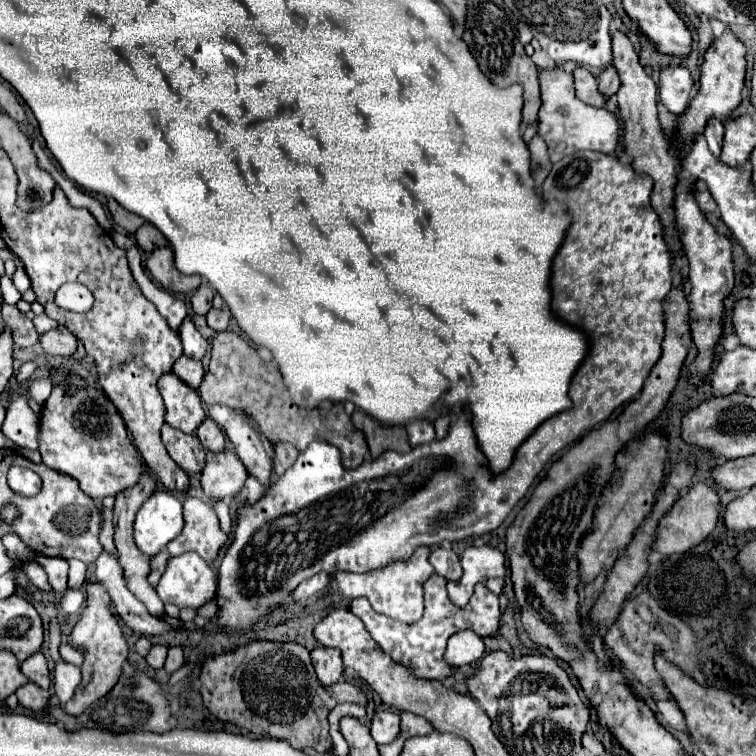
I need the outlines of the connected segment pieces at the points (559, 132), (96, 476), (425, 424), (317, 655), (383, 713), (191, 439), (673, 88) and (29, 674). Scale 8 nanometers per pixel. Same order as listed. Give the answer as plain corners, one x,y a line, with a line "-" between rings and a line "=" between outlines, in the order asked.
548,70
540,74
540,90
542,90
542,108
538,118
538,136
546,142
548,154
552,162
562,160
580,150
592,152
612,152
618,144
620,124
612,112
604,108
594,108
580,102
574,96
574,80
570,72
564,70
=
70,374
52,388
50,398
42,404
38,440
42,462
78,480
80,490
94,500
116,496
134,486
142,472
140,454
128,436
118,408
112,406
106,392
88,386
88,380
82,376
=
412,420
412,424
406,424
406,430
410,434
410,444
412,446
432,442
436,438
434,424
430,420
=
318,646
310,654
312,654
312,664
314,664
314,670
318,674
318,680
324,686
334,684
334,682
338,682
342,678
344,664
342,664
342,656
340,656
340,652
336,648
=
378,710
372,718
372,738
378,744
390,744
400,730
400,714
392,710
=
168,424
162,426
162,442
172,456
172,460
184,470
184,472
202,472
204,468
204,446
200,444
198,436
184,434
=
670,66
660,74
658,82
658,100
668,108
672,114
682,114
690,104
690,90
692,90
692,76
682,66
=
36,652
32,658
24,660
22,662
22,672
24,672
24,676
30,682
34,682
34,684
38,684
42,688
48,688
50,686
50,672
48,672
46,658
44,658
42,652

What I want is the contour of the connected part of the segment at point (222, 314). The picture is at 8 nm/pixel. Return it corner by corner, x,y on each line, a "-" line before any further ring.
226,306
222,308
212,308
208,314
206,314
206,320
208,320
208,326
214,328
214,330
226,330
228,324
230,324
230,312

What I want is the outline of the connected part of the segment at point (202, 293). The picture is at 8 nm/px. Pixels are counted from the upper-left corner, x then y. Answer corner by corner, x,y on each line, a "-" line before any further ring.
200,286
200,288
192,294
190,302
192,302
192,310
194,310
196,314
206,314
206,312
212,308
212,292
210,292
208,288

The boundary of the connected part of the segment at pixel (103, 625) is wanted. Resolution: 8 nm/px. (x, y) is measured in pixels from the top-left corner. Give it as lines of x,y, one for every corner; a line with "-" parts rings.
92,580
92,584
84,584
84,594
86,594
86,606
82,610
82,618
76,622
70,634
72,644
86,648
82,664
82,682
74,698
64,706
64,710
70,716
80,716
92,702
106,696
110,688
116,686
116,680
122,674
122,664
128,658
128,644
116,616
112,614
112,600
104,584
100,584
100,580

